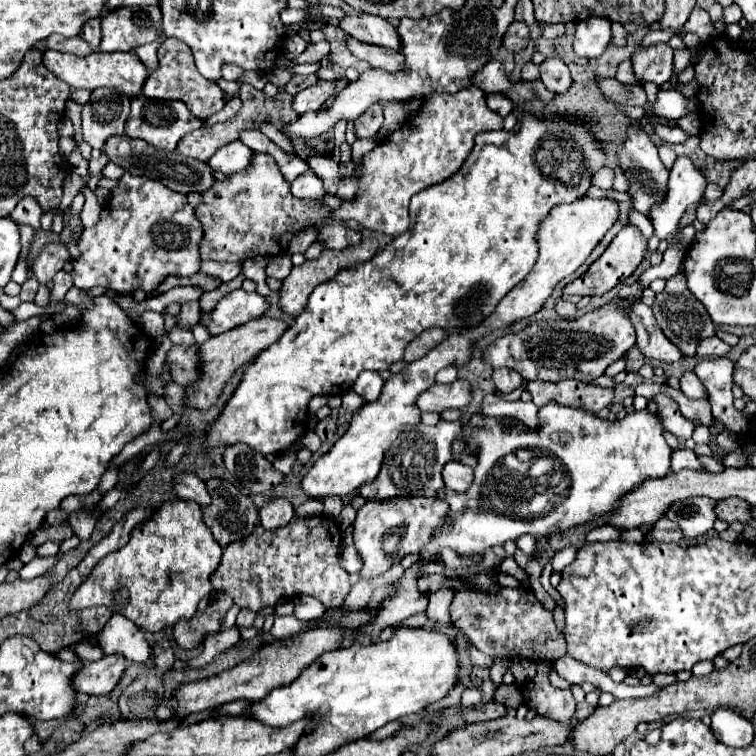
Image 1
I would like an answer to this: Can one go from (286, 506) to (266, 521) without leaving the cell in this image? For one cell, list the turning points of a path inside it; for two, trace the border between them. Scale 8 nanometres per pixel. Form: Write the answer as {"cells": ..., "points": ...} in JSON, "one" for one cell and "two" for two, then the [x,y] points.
{"cells":"one","points":[[269,522]]}

